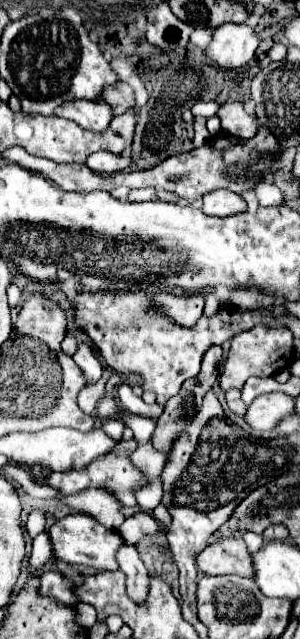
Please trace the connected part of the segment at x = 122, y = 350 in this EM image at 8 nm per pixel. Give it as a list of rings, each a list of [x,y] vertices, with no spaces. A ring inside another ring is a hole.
[[[78,292],[70,302],[76,326],[96,344],[104,362],[122,374],[138,374],[144,390],[156,394],[156,404],[164,406],[168,398],[180,392],[186,378],[194,378],[200,372],[202,354],[212,344],[222,344],[242,330],[254,326],[252,312],[240,312],[238,308],[222,308],[214,318],[202,316],[194,328],[176,326],[172,320],[154,312],[152,298],[138,294],[104,294],[104,292]]]

